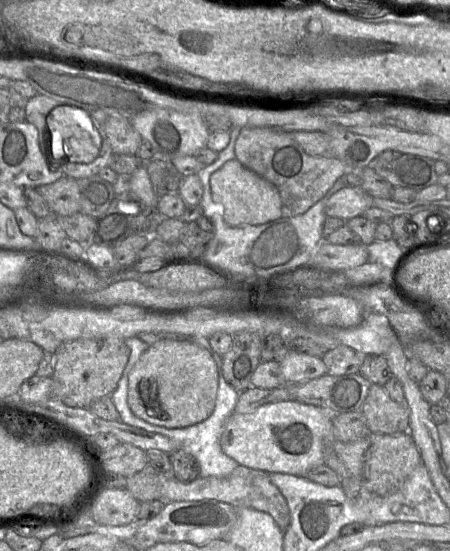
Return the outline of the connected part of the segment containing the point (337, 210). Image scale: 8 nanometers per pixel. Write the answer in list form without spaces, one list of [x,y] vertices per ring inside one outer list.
[[[343,187],[328,200],[325,216],[348,221],[351,218],[364,215],[373,206],[373,199],[362,187]]]

